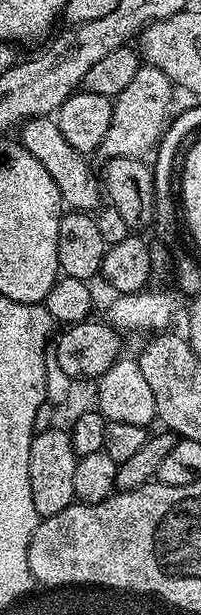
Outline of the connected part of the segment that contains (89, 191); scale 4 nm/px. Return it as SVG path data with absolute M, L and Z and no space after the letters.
M46 116L43 118L27 118L20 123L19 142L27 148L27 152L31 152L31 156L35 156L35 160L39 160L39 164L43 164L43 168L47 168L51 180L55 180L55 188L59 188L61 193L61 201L70 211L73 212L93 212L102 205L103 190L95 179L89 175L90 159L84 154L80 154L75 148L71 148L71 144L67 144L63 132L59 132L59 124L56 117Z

